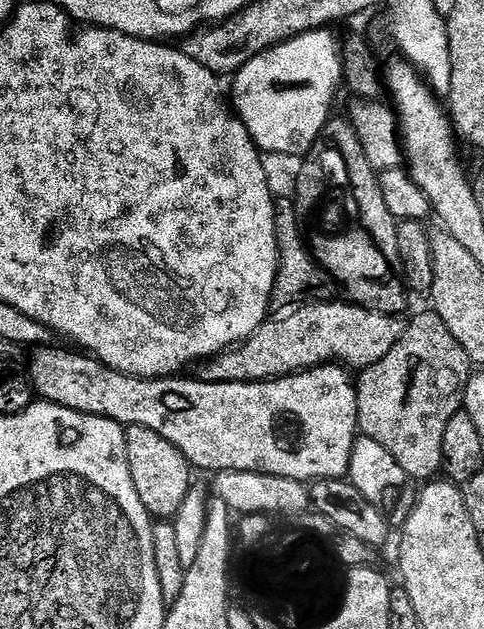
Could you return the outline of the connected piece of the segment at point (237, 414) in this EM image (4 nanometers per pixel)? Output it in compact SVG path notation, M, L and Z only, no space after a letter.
M57 344L39 345L34 355L30 358L28 373L30 382L34 385L35 395L41 401L51 402L57 406L63 406L69 410L75 410L81 414L95 414L101 418L111 418L113 422L121 422L123 427L143 426L152 428L152 432L160 432L164 440L176 444L180 448L182 455L190 461L191 467L195 471L212 470L243 470L250 473L264 473L272 476L290 477L295 484L313 484L321 478L345 479L350 473L350 461L354 444L359 437L358 428L358 392L355 379L349 369L338 364L327 364L325 366L315 366L312 370L304 370L297 374L288 374L285 378L275 378L264 382L229 382L228 384L212 384L211 382L199 382L197 377L190 378L142 378L143 376L131 376L121 374L111 366L105 366L103 362L86 352L74 350L61 350Z

